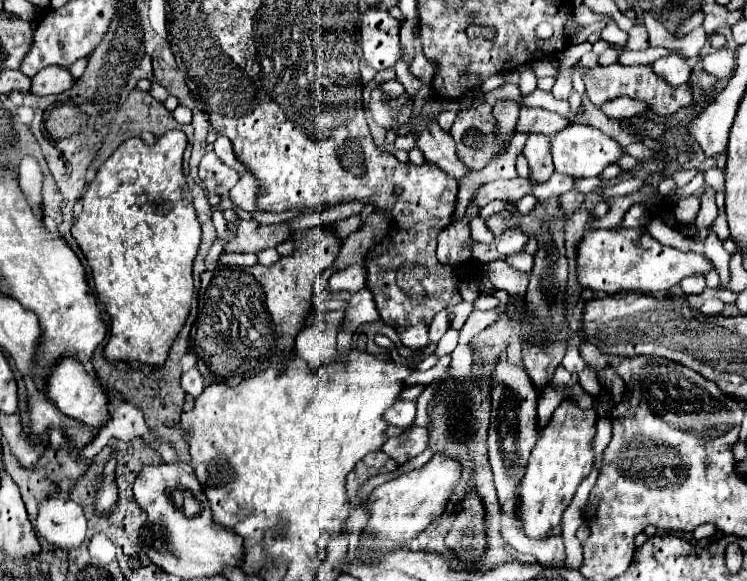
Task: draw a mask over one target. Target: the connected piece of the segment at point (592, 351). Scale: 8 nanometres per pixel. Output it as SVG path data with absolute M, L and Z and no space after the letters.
M582 342L582 344L580 344L580 352L582 352L582 358L584 358L588 364L592 364L594 368L602 368L604 362L608 362L608 358L604 358L596 346L590 346L590 344L584 344L584 342Z

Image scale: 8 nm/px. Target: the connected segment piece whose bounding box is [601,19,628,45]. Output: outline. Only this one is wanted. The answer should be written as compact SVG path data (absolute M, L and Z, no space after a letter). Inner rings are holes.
M609 20L601 32L601 38L609 44L615 45L616 41L627 40L628 34L618 28L613 20Z

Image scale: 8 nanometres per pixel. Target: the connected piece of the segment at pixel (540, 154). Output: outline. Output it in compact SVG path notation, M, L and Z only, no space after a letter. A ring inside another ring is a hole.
M530 134L524 146L524 156L530 166L530 182L544 182L552 176L550 140L544 134Z

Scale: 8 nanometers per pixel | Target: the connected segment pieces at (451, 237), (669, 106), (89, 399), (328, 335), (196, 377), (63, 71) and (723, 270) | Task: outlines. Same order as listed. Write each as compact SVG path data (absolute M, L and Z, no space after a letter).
M476 194L470 198L470 206L460 222L452 222L444 234L437 238L436 256L442 264L448 266L462 266L472 258L471 247L468 241L471 238L470 218L478 216Z
M610 64L610 66L598 66L598 68L588 70L588 76L586 76L584 84L586 84L588 98L596 106L600 106L606 100L628 96L632 100L644 102L650 108L650 112L654 112L658 116L670 116L678 108L684 108L684 106L688 106L692 102L692 86L690 84L672 86L672 84L666 82L666 78L654 74L651 65L620 66L620 64Z
M66 358L56 366L56 370L48 376L48 396L54 404L58 404L58 408L66 416L72 416L72 418L76 418L88 426L100 428L104 424L104 420L108 418L106 394L104 394L102 386L98 384L98 380L94 376L90 376L86 372L86 368L78 360Z
M314 312L310 316L312 324L300 332L296 338L294 354L306 362L310 372L318 372L320 368L334 362L336 356L336 336L338 322L342 312Z
M190 368L188 372L182 374L182 388L184 388L186 394L190 394L194 398L198 398L202 394L204 380L202 380L202 376L200 376L200 372L196 368Z
M48 66L42 72L38 72L32 78L32 94L48 96L48 94L60 94L74 86L74 76L64 66Z
M708 234L706 240L696 242L694 252L702 254L706 260L710 260L716 268L716 272L720 274L720 284L728 284L730 282L730 270L728 270L728 252L722 248L722 242L716 238L716 234Z

